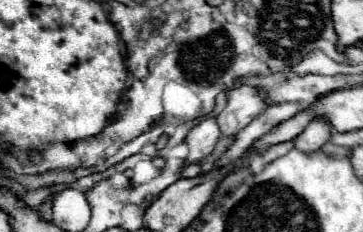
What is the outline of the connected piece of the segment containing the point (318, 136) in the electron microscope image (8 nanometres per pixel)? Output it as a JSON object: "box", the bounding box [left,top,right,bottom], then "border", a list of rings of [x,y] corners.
{"box":[292,119,332,153],"border":[[[314,119],[302,135],[298,135],[292,143],[294,149],[300,149],[302,153],[314,153],[318,149],[322,149],[322,145],[330,139],[332,127],[324,121],[324,119]]]}

